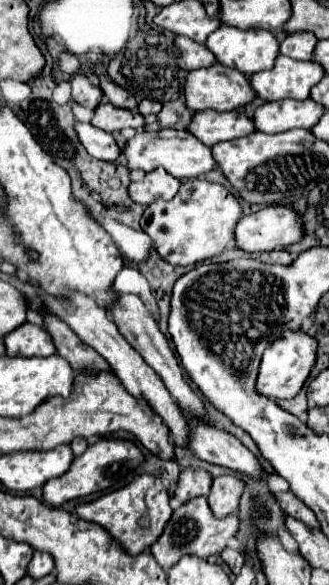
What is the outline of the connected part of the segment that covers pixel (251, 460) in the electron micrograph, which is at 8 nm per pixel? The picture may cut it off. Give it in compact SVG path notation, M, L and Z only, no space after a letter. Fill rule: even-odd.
M192 419L192 441L188 443L192 453L208 463L226 467L242 477L250 477L260 481L264 477L264 469L258 459L228 431L210 427L200 419Z

